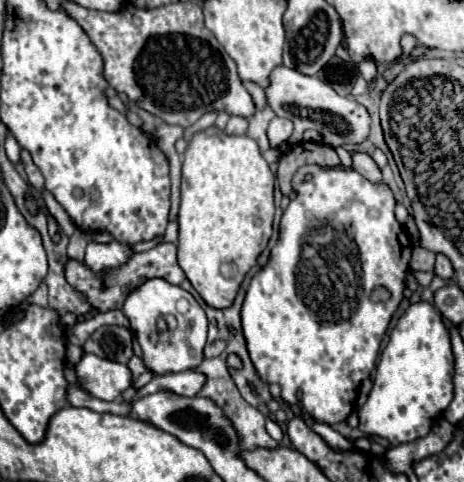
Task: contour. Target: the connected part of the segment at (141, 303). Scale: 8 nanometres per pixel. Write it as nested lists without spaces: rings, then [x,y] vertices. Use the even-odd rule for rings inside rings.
[[[161,278],[147,280],[143,286],[133,290],[125,304],[125,316],[131,320],[131,328],[143,350],[143,364],[155,376],[169,374],[169,372],[185,372],[195,368],[203,360],[203,346],[207,342],[207,316],[197,300],[183,290],[181,286],[173,286]],[[163,314],[173,314],[177,318],[177,328],[171,338],[159,338],[157,318]]]

